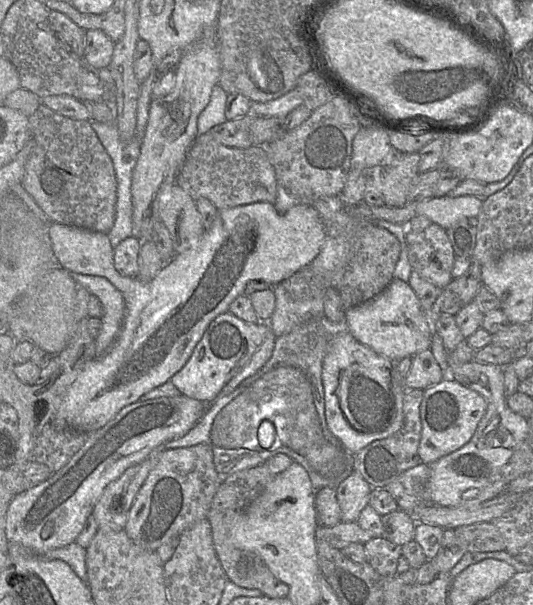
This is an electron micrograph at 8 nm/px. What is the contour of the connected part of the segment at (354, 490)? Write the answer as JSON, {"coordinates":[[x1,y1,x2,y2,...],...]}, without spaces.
{"coordinates":[[353,470,335,488,342,522,353,522,357,520,363,508,368,505,372,489,372,486,356,470]]}

